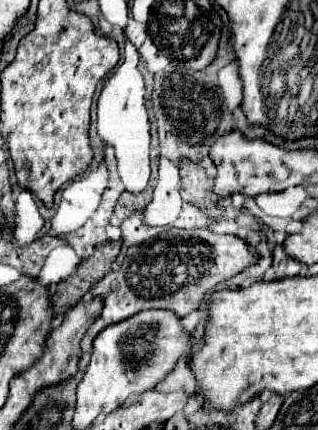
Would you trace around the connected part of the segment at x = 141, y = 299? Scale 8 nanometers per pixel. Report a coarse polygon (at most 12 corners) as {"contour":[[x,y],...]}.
{"contour":[[168,229],[126,251],[82,339],[144,309],[186,317],[256,261],[234,235]]}

